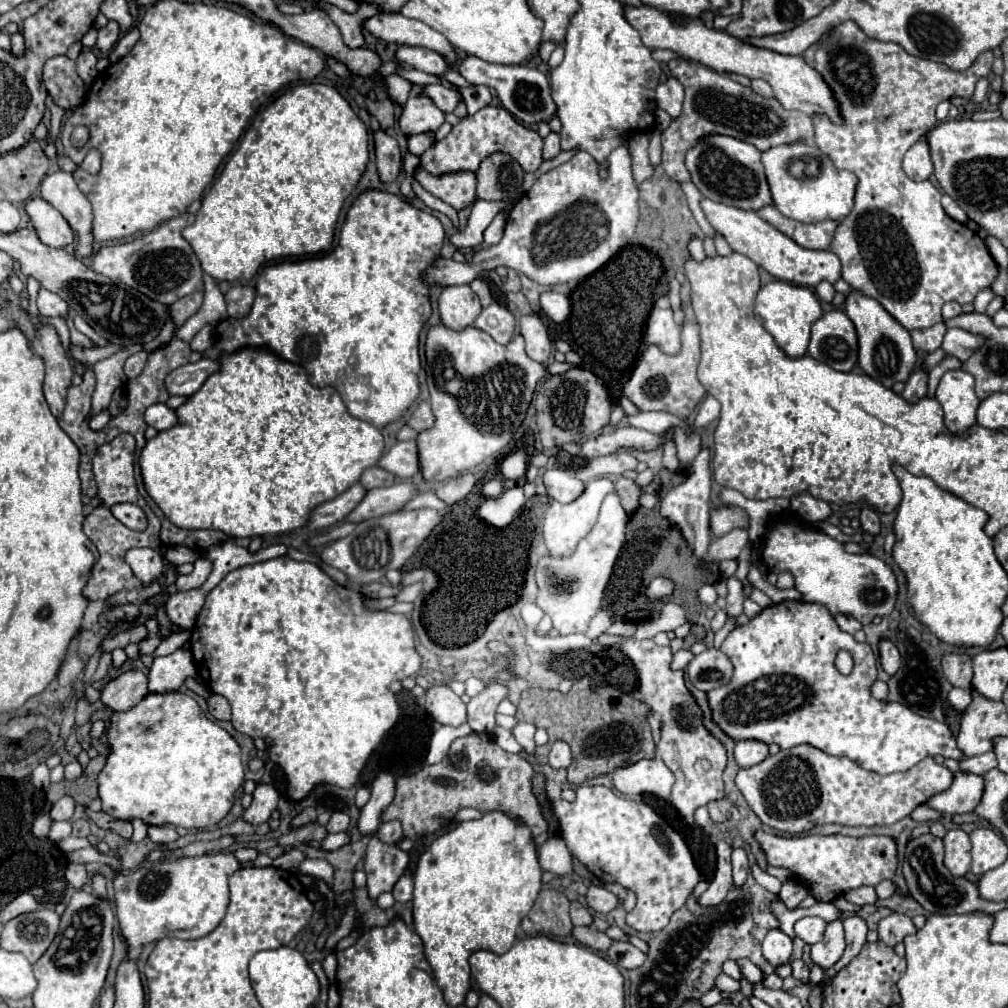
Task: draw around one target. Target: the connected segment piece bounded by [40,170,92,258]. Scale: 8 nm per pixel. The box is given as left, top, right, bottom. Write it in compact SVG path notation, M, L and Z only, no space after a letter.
M56 170L48 174L42 180L40 186L40 196L50 202L60 214L68 220L72 230L78 234L78 244L76 244L76 256L86 258L92 254L92 206L88 198L80 192L74 176L64 170Z

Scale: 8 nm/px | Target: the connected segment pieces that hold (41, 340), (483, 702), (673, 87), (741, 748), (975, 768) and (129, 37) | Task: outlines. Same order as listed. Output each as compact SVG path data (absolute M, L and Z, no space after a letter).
M46 326L38 330L38 338L32 340L32 350L44 360L46 364L46 378L44 378L44 396L58 418L66 408L66 392L72 384L72 366L68 360L66 350L60 344L60 338L54 326Z
M490 680L486 688L468 702L468 724L474 732L492 732L496 722L496 706L508 694L508 686L500 680Z
M668 78L668 82L660 84L656 88L656 102L658 108L666 110L672 118L678 118L682 112L682 100L684 100L684 88L676 78Z
M740 740L734 748L734 758L742 768L762 762L766 756L768 756L768 744L760 740Z
M986 752L986 754L980 754L980 756L972 756L972 758L964 758L964 770L966 772L974 772L974 774L986 774L988 770L996 768L998 766L998 760L996 760L996 754L994 752Z
M134 26L132 30L128 30L128 34L124 34L124 36L118 40L116 48L114 48L112 54L110 54L110 62L116 62L116 60L120 60L122 56L126 56L126 54L132 50L132 46L138 42L138 38L140 38L140 32L138 32L138 28Z

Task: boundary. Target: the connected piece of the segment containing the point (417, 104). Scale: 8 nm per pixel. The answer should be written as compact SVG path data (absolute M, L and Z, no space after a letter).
M414 84L400 118L400 128L404 130L404 134L412 136L428 130L438 130L442 122L444 122L444 112L432 102L432 98L424 94L422 84Z

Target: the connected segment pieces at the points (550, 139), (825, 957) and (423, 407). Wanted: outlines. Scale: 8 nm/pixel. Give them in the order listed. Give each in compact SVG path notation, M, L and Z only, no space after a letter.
M550 132L544 140L544 158L552 158L560 152L560 134L558 132Z
M834 920L826 926L824 938L812 944L812 960L822 968L832 968L842 958L844 948L846 948L846 940L844 940L842 920Z
M420 402L418 408L412 412L412 416L408 418L406 422L410 428L414 428L416 432L420 430L426 430L434 424L434 416L432 416L432 410L430 410L430 404L428 402Z

